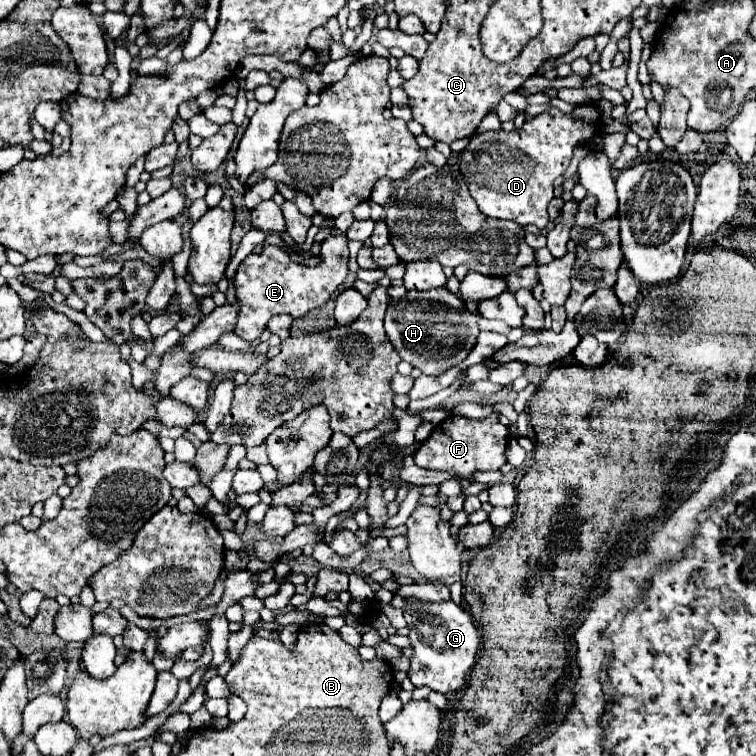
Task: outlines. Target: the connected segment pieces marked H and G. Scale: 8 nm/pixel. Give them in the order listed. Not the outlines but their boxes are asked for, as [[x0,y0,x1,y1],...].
[[384,289,478,375],[404,599,480,695]]

